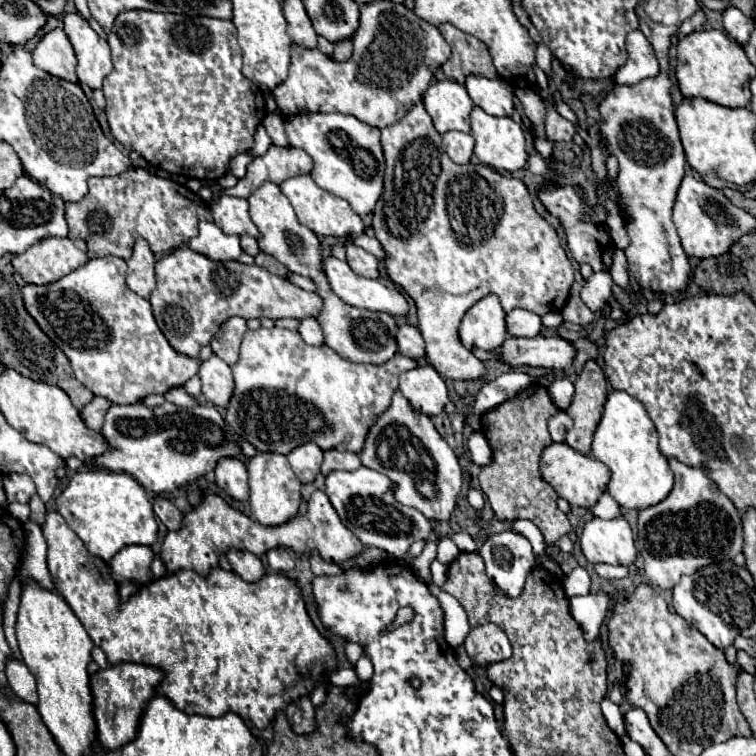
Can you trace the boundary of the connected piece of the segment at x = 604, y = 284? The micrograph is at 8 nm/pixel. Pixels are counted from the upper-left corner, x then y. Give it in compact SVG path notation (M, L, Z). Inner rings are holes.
M603 271L593 273L580 292L582 301L591 311L599 311L612 294L613 284L609 273Z

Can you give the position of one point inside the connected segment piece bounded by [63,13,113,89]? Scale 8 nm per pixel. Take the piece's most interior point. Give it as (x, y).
(94, 56)

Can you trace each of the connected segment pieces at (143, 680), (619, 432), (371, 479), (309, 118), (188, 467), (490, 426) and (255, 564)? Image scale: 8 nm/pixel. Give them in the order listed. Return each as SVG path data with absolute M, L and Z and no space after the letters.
M117 663L109 665L95 675L91 675L91 691L93 691L93 713L97 721L97 741L105 749L119 749L137 737L141 715L155 695L159 683L163 679L163 671L151 665L139 663Z
M611 391L593 437L591 455L611 469L609 495L625 509L645 509L663 501L673 489L673 471L659 451L659 437L645 407L625 391Z
M359 467L355 471L335 471L325 479L325 493L329 495L331 505L339 513L341 521L355 537L363 541L367 547L385 549L389 555L401 559L413 541L427 537L433 531L431 521L417 509L401 505L393 497L393 481L383 473L377 473L369 467Z
M303 113L285 119L289 145L303 149L315 161L311 169L313 181L335 197L345 199L361 217L371 215L383 191L385 159L381 151L379 131L353 115L341 113Z
M141 403L113 405L105 415L101 433L113 449L89 463L103 465L111 471L123 471L155 495L173 493L179 487L201 479L225 457L241 457L241 447L221 413L215 407L205 405L193 409L183 409L173 403L153 409Z
M529 385L513 399L481 415L481 431L493 449L493 459L489 465L481 467L479 483L481 491L491 501L497 519L533 521L545 537L549 557L557 559L557 541L561 535L567 535L571 531L571 523L567 515L557 507L559 495L551 485L543 481L539 471L539 457L543 449L553 443L547 431L547 419L553 413L559 413L559 409L551 401L549 391L543 385Z
M229 549L225 555L227 555L233 571L241 579L259 581L265 575L265 565L257 555L249 553L249 551L241 551L241 549Z

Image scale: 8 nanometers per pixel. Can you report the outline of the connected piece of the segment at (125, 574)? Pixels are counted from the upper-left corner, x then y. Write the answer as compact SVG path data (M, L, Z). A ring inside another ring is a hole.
M127 545L109 561L109 575L117 585L131 581L137 587L151 581L153 551L145 545Z

